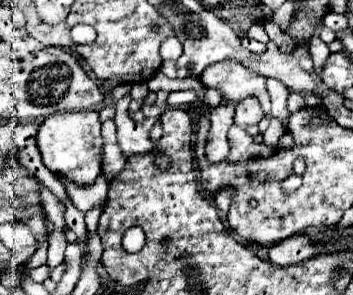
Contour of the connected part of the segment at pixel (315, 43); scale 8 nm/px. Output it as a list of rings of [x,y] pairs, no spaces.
[[[318,24],[318,26],[316,26],[316,32],[314,32],[312,40],[310,40],[310,56],[312,56],[312,60],[314,60],[314,70],[316,70],[316,74],[318,74],[318,76],[320,76],[322,68],[324,68],[326,58],[330,56],[328,46],[320,40],[320,30],[322,30],[322,24]]]

